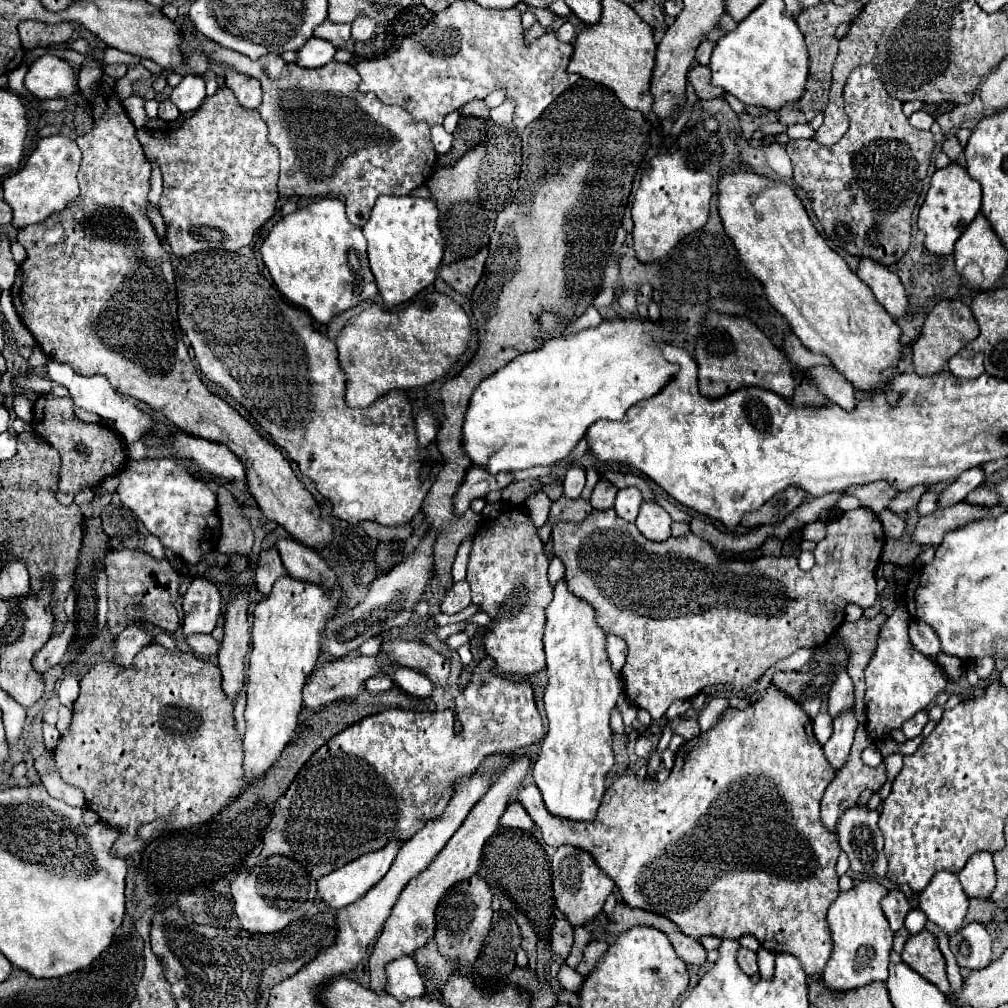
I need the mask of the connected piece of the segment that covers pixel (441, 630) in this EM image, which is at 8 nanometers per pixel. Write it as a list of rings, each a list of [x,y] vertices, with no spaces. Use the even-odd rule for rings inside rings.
[[[462,621],[462,622],[446,625],[443,627],[439,627],[437,629],[436,635],[440,640],[446,640],[452,634],[464,631],[466,626],[467,626],[466,622]]]

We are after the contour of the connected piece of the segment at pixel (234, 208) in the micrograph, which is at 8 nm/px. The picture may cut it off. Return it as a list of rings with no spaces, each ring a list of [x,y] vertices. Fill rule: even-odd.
[[[219,88],[213,96],[205,98],[199,110],[173,132],[139,128],[135,134],[145,156],[157,160],[161,168],[161,212],[167,224],[167,242],[177,258],[213,248],[237,252],[239,248],[249,246],[255,232],[275,214],[275,204],[279,200],[279,152],[267,140],[267,124],[261,120],[259,112],[243,108],[229,88]]]

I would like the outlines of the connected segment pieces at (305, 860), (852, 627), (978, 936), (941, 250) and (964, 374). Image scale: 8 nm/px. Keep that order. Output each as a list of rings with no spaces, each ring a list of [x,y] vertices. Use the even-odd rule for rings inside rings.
[[[489,656],[475,666],[471,682],[457,696],[455,704],[457,718],[463,724],[461,734],[455,734],[455,718],[449,709],[431,713],[392,709],[364,718],[333,736],[307,760],[289,790],[277,800],[273,818],[263,836],[265,846],[259,860],[273,854],[291,856],[303,864],[311,876],[321,878],[325,872],[333,872],[367,852],[383,848],[391,838],[409,840],[415,836],[427,822],[445,812],[457,782],[471,776],[485,756],[515,752],[541,742],[543,724],[535,706],[531,682],[509,680],[497,674]]]
[[[879,612],[875,618],[859,618],[855,622],[843,622],[837,634],[841,634],[843,644],[849,648],[849,666],[847,672],[855,688],[855,711],[860,724],[866,723],[865,702],[865,664],[871,660],[871,654],[877,648],[877,634],[881,624],[887,620],[885,612]]]
[[[971,922],[949,938],[949,948],[961,968],[977,970],[991,962],[991,936],[983,924]]]
[[[951,162],[949,166],[935,170],[917,220],[919,230],[925,232],[927,250],[939,256],[951,254],[953,244],[957,242],[961,232],[973,222],[979,210],[981,210],[981,186],[977,184],[975,178],[971,178],[971,174],[963,166]]]
[[[955,354],[955,356],[949,360],[949,370],[951,370],[951,374],[955,374],[957,378],[975,380],[975,378],[979,378],[979,376],[985,372],[985,368],[983,368],[983,356],[975,354],[973,358],[965,358],[965,356]]]

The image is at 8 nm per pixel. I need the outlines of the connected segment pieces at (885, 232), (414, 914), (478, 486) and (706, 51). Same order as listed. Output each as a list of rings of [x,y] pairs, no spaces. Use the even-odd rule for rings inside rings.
[[[863,64],[851,72],[845,84],[845,112],[849,116],[849,130],[833,146],[821,146],[817,140],[789,140],[785,150],[793,164],[793,180],[813,200],[813,210],[821,222],[825,236],[839,248],[859,258],[871,258],[879,264],[895,264],[909,250],[911,244],[911,216],[917,198],[923,190],[923,180],[931,164],[935,140],[931,130],[919,130],[909,124],[903,114],[903,102],[891,98],[879,70]]]
[[[517,758],[515,762],[511,762],[509,768],[501,774],[499,782],[493,784],[493,788],[489,788],[489,792],[483,796],[483,800],[479,800],[479,804],[467,814],[467,820],[463,820],[463,824],[459,826],[459,832],[455,832],[455,836],[451,836],[451,840],[431,860],[431,864],[423,872],[419,872],[415,878],[411,878],[409,884],[403,888],[403,892],[399,894],[399,900],[393,906],[391,916],[387,918],[387,922],[377,938],[377,944],[373,946],[373,952],[369,956],[371,990],[375,994],[387,994],[387,990],[385,990],[387,988],[385,964],[389,964],[391,960],[397,960],[401,956],[413,954],[415,950],[419,950],[421,946],[425,946],[433,938],[435,910],[437,910],[441,898],[447,894],[447,890],[463,880],[469,880],[473,874],[477,874],[483,844],[497,830],[499,818],[503,814],[503,808],[507,808],[509,798],[513,798],[515,792],[523,786],[529,766],[531,766],[529,758]]]
[[[471,466],[467,470],[465,482],[461,484],[459,492],[455,494],[455,512],[461,514],[469,508],[475,498],[485,498],[493,490],[503,490],[513,482],[513,472],[499,472],[491,474],[485,466]]]
[[[705,40],[705,42],[697,48],[697,62],[699,62],[699,64],[709,64],[709,58],[711,58],[713,48],[715,48],[715,42]]]

